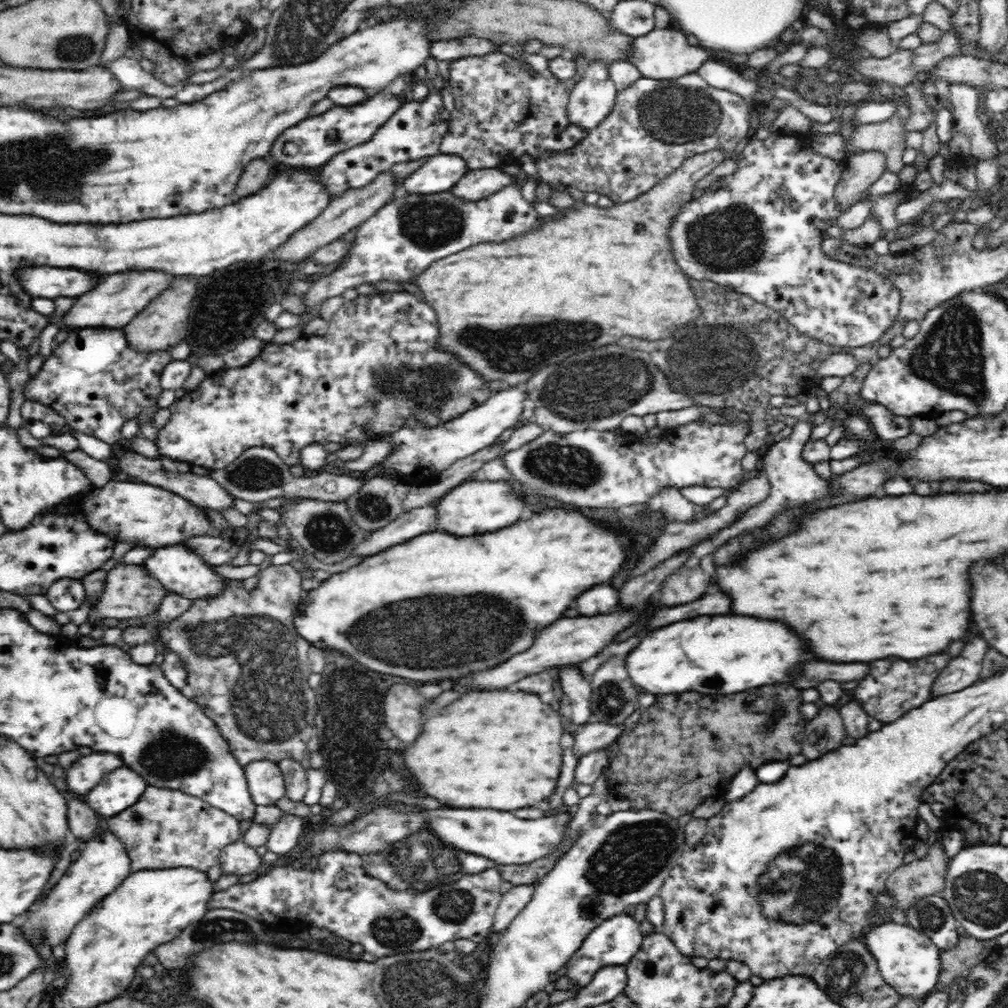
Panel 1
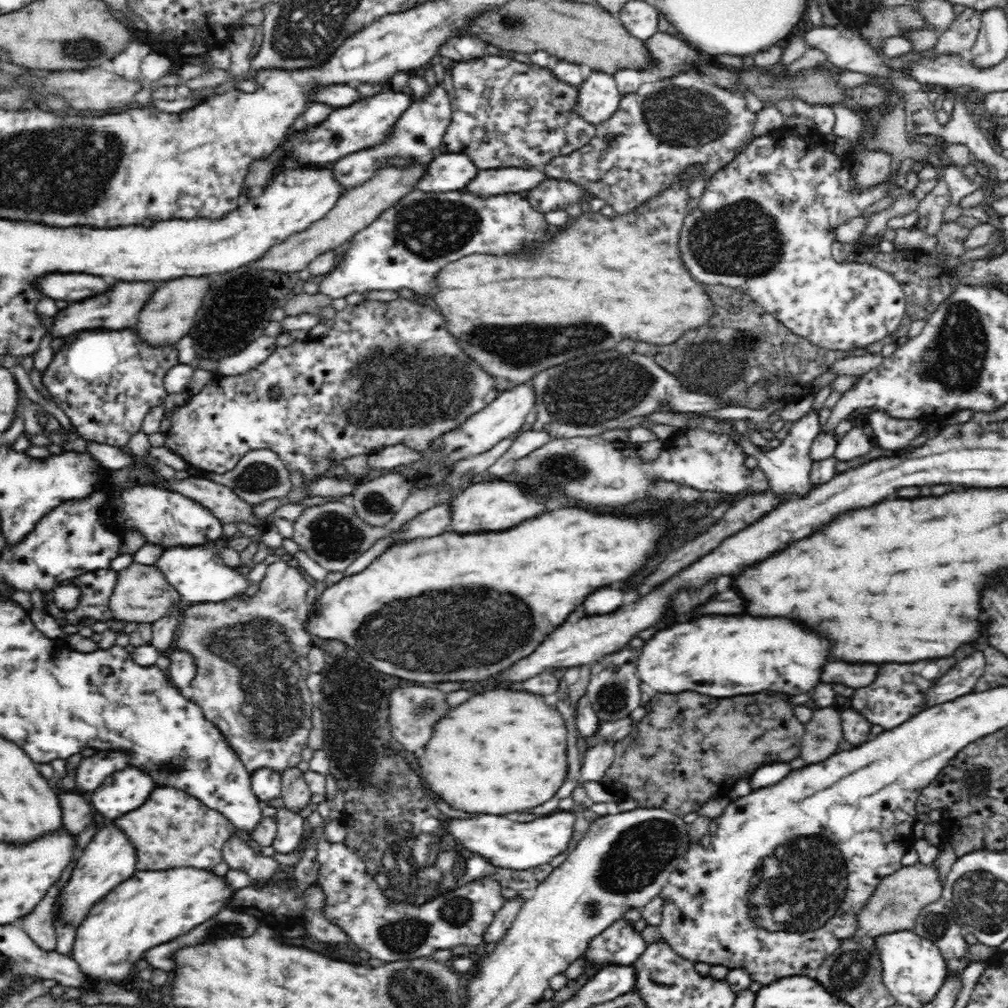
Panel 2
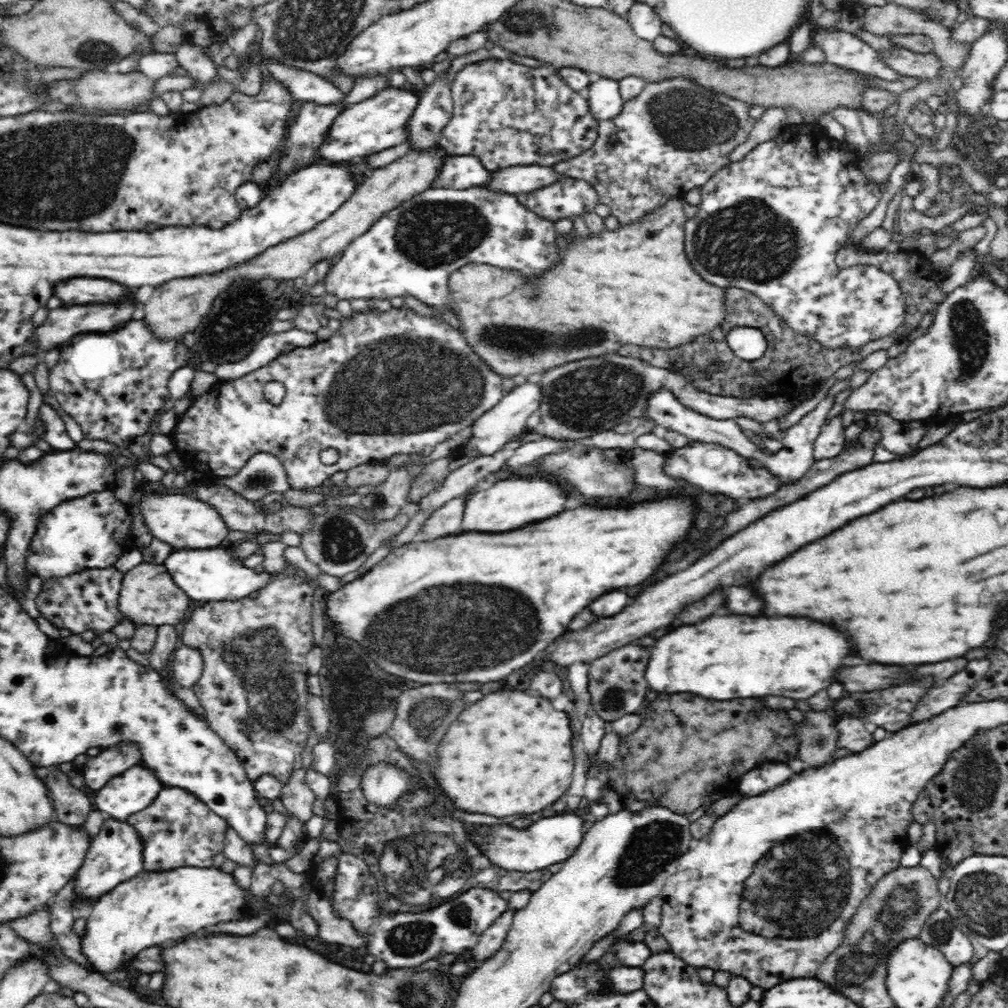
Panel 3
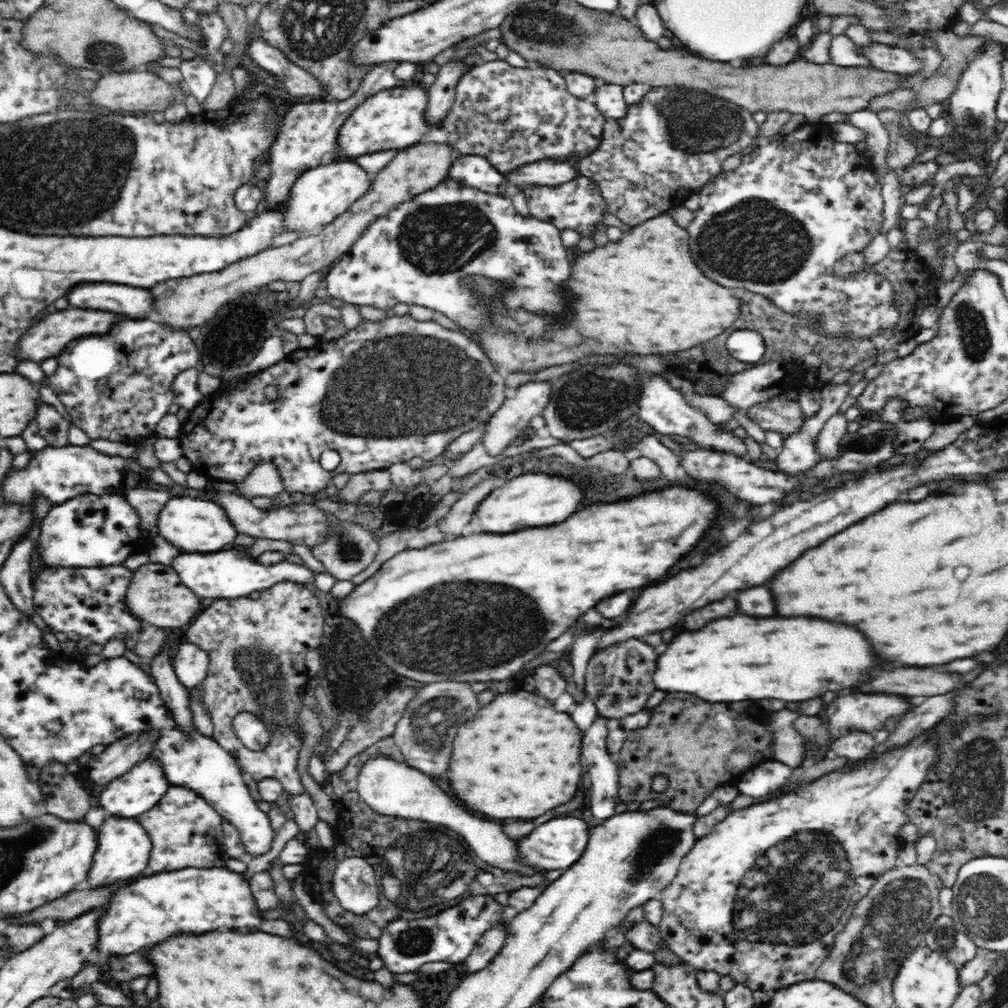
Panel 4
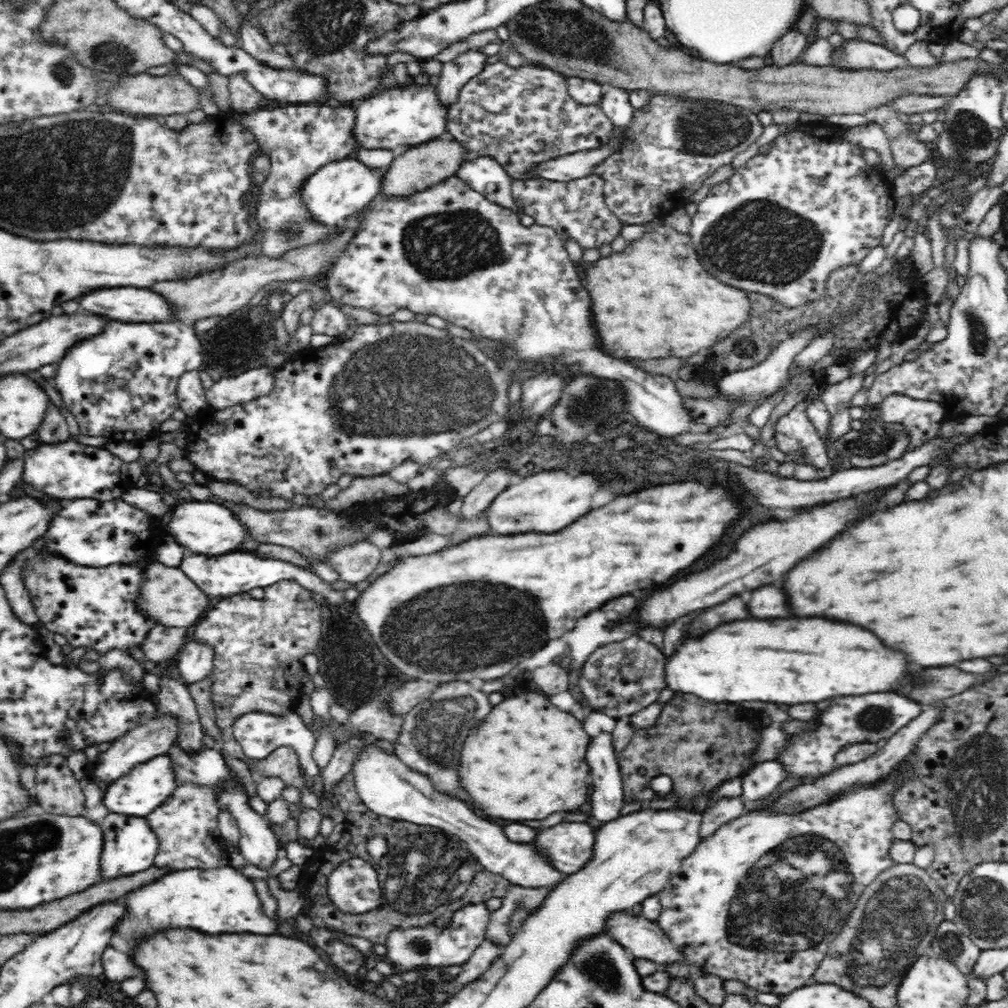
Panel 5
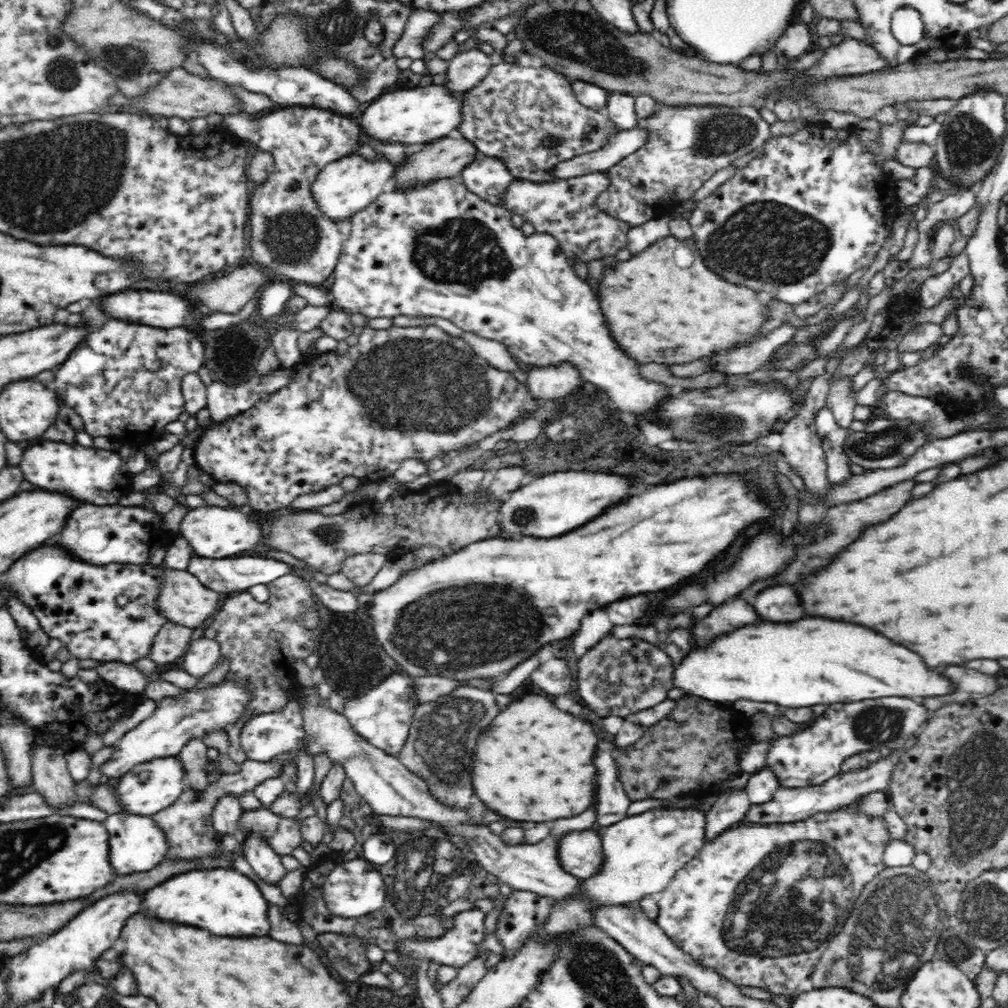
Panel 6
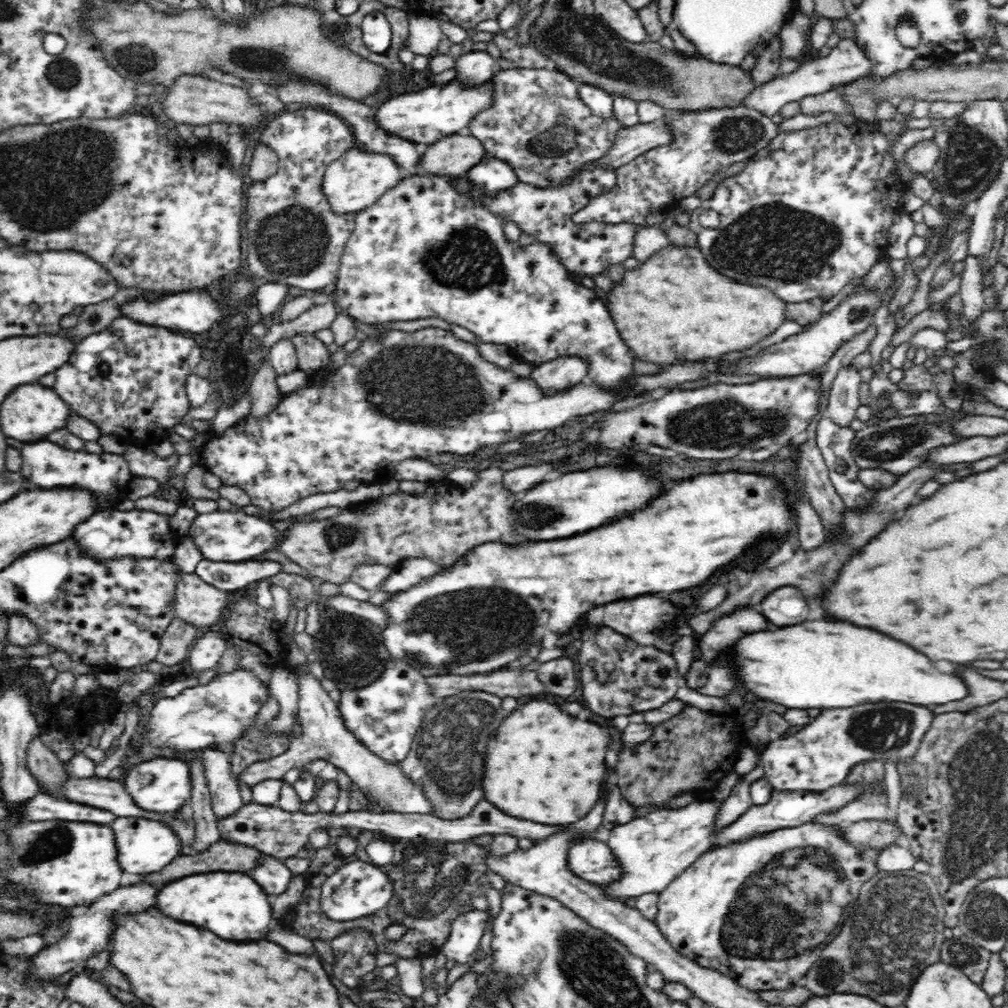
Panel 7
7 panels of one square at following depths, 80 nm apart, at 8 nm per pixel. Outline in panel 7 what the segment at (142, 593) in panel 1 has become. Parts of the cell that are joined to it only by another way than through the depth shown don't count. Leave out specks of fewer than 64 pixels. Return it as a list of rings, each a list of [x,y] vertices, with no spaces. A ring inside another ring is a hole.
[[[184,573],[174,593],[175,616],[195,627],[210,626],[228,610],[233,595],[204,582],[195,573]]]

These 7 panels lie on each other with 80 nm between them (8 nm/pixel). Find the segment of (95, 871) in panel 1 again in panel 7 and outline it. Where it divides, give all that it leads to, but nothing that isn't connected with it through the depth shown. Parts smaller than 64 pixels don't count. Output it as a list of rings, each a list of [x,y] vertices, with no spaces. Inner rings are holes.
[[[118,817],[118,820],[111,824],[111,830],[116,836],[117,862],[123,872],[141,875],[160,872],[164,866],[168,866],[178,856],[178,844],[174,844],[178,842],[178,836],[170,836],[174,832],[167,826],[167,823],[145,820],[142,817]]]

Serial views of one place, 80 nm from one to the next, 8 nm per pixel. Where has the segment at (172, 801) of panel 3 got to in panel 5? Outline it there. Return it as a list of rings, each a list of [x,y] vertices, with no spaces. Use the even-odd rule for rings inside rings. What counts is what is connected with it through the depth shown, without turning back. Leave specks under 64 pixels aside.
[[[189,782],[185,786],[179,786],[168,800],[146,817],[159,840],[155,866],[168,867],[172,871],[191,868],[206,870],[216,868],[218,862],[222,862],[222,850],[226,848],[226,842],[217,825],[219,804],[215,803],[216,791],[215,788]]]

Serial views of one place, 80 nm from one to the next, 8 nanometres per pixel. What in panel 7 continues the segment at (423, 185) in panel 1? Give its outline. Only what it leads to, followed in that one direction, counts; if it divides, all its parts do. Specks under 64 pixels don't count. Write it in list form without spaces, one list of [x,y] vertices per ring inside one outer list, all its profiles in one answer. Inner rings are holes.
[[[492,156],[469,168],[466,177],[478,192],[488,197],[512,188],[519,181],[514,169],[506,161]]]

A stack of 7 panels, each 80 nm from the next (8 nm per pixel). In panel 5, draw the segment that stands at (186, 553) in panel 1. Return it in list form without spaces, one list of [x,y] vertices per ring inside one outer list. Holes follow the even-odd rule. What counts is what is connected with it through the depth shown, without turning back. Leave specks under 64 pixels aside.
[[[244,550],[216,557],[189,554],[182,560],[180,570],[186,573],[186,576],[192,582],[195,582],[202,592],[210,594],[214,599],[232,597],[235,594],[248,592],[252,588],[266,588],[266,586],[276,584],[278,580],[286,579],[295,580],[300,586],[303,586],[310,592],[319,594],[330,606],[340,608],[340,606],[350,604],[347,598],[345,598],[344,591],[334,589],[330,584],[322,581],[316,574],[294,566],[290,562],[258,557],[255,553],[248,553]]]

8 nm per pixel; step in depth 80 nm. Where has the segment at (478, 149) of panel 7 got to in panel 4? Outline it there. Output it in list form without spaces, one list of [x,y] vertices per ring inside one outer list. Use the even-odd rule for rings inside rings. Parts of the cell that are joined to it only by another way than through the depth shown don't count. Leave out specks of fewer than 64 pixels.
[[[416,143],[410,148],[400,150],[373,178],[371,189],[317,234],[298,237],[295,241],[281,247],[270,247],[248,259],[229,264],[218,272],[172,279],[149,288],[155,304],[156,319],[164,326],[188,331],[190,328],[200,326],[206,320],[210,320],[210,316],[218,314],[218,310],[224,304],[228,304],[236,298],[242,298],[250,292],[256,292],[258,288],[274,282],[274,280],[300,282],[311,274],[322,271],[326,266],[331,266],[336,258],[347,253],[354,241],[358,240],[362,232],[378,216],[384,216],[392,208],[406,203],[414,196],[427,192],[444,182],[451,164],[460,157],[462,155],[448,143]]]

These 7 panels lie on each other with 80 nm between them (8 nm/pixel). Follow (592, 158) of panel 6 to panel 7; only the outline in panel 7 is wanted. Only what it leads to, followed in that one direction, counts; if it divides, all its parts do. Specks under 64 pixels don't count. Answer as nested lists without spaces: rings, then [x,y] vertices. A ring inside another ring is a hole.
[[[666,121],[621,127],[608,154],[595,163],[586,165],[585,168],[592,169],[594,166],[610,166],[611,164],[612,168],[617,169],[633,161],[648,149],[670,144],[670,140],[673,140],[673,135],[670,124],[667,124]]]

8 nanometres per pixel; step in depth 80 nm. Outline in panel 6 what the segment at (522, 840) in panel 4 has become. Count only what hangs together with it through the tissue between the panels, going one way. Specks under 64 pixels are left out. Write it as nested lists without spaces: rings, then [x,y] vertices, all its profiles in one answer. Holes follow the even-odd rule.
[[[593,829],[563,834],[559,838],[559,863],[578,879],[593,877],[603,864],[601,837]]]

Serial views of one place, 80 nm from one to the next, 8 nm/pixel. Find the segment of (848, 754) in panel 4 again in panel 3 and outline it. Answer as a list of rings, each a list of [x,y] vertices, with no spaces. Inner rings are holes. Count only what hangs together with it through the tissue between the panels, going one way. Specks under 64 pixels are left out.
[[[856,717],[841,718],[836,725],[838,740],[836,748],[844,748],[850,753],[858,753],[874,743],[872,733],[866,730],[864,720]]]

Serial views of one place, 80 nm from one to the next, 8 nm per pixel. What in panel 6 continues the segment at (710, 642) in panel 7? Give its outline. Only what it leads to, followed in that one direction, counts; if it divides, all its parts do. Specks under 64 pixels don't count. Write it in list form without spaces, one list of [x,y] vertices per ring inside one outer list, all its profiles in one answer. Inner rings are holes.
[[[744,600],[726,602],[700,620],[700,624],[692,630],[692,638],[696,644],[710,644],[714,636],[722,636],[722,632],[730,632],[730,628],[742,628],[742,624],[756,624],[756,620],[758,614]]]

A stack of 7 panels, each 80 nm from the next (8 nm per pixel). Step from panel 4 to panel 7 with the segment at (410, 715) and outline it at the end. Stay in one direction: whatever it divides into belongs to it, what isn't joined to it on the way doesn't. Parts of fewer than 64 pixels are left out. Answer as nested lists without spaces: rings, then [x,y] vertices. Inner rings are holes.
[[[462,691],[449,696],[423,716],[423,723],[410,744],[411,751],[400,767],[430,800],[432,816],[442,820],[462,820],[472,814],[480,800],[484,800],[482,780],[488,740],[496,734],[496,728],[506,716],[508,712],[504,712],[502,700],[482,691]]]

